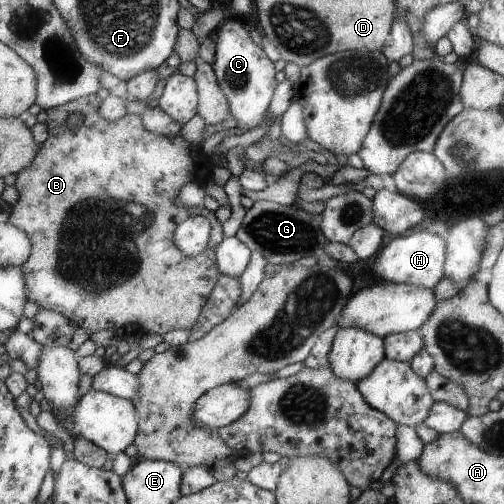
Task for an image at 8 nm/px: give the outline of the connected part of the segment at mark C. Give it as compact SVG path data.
M237 19L223 22L213 34L216 42L213 68L223 92L231 105L230 117L237 122L236 132L242 133L265 123L265 114L269 110L279 82L275 78L274 62L269 58L263 46L251 38L247 28Z

